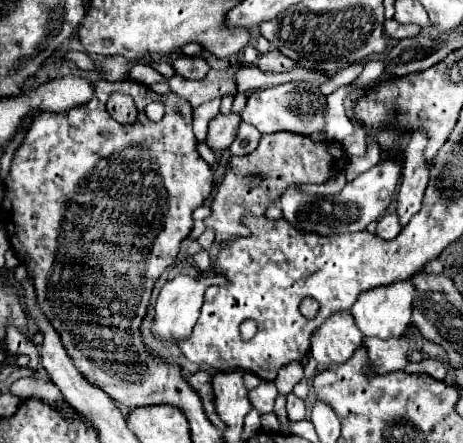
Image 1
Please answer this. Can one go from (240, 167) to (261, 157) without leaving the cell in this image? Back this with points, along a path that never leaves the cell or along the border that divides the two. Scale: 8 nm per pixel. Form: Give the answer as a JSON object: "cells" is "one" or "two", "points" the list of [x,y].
{"cells":"one","points":[[253,163]]}

